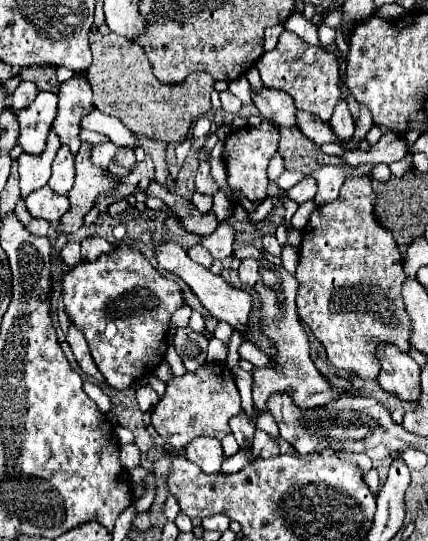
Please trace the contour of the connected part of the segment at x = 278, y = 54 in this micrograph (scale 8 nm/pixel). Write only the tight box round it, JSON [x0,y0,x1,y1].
[259,32,341,122]

